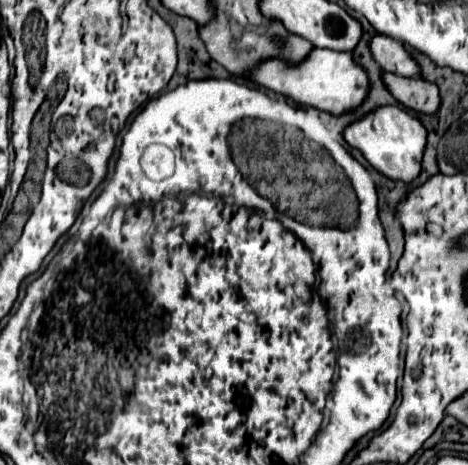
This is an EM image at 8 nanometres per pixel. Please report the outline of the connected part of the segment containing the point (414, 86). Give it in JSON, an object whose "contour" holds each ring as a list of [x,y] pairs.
{"contour":[[[383,72],[383,84],[397,102],[411,110],[433,114],[439,108],[439,90],[431,82]]]}

